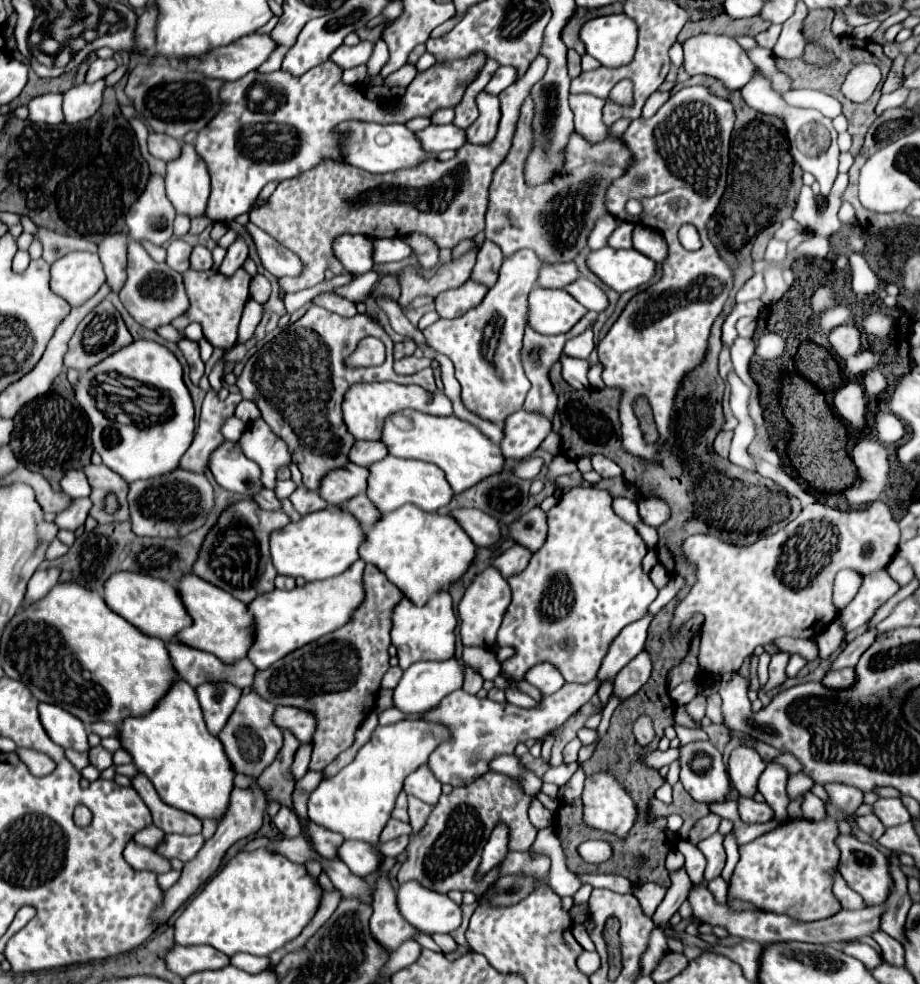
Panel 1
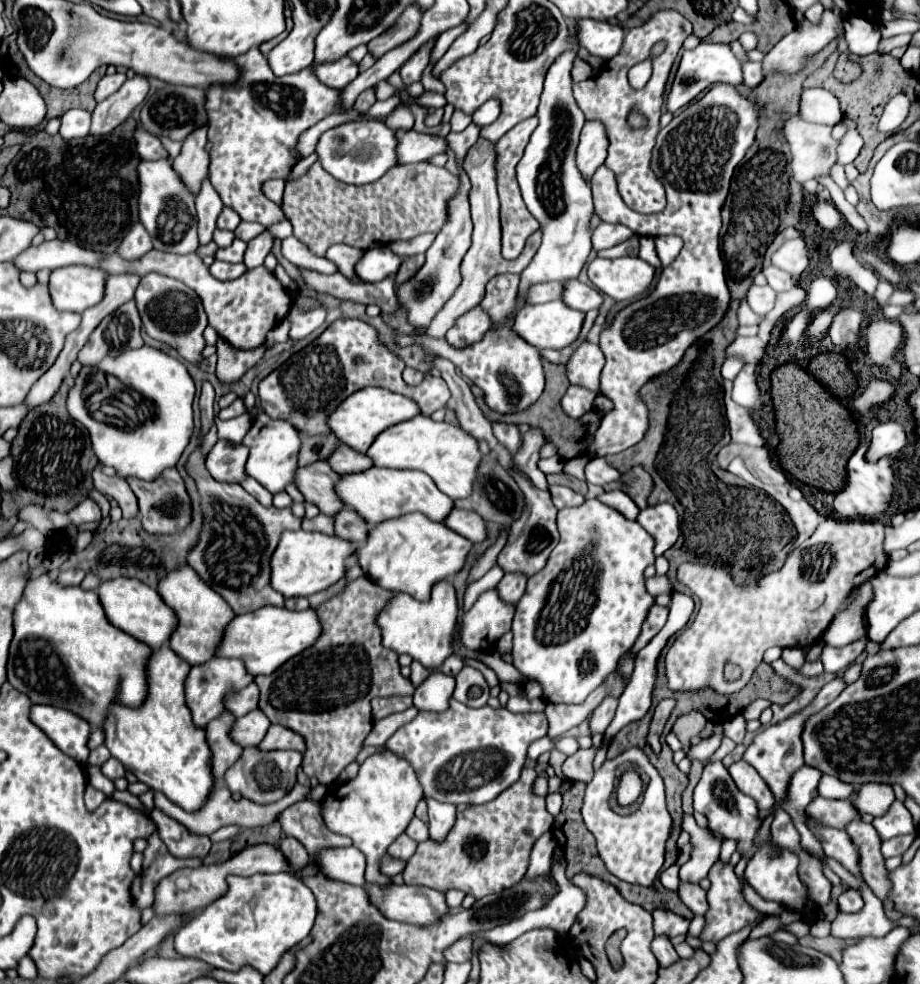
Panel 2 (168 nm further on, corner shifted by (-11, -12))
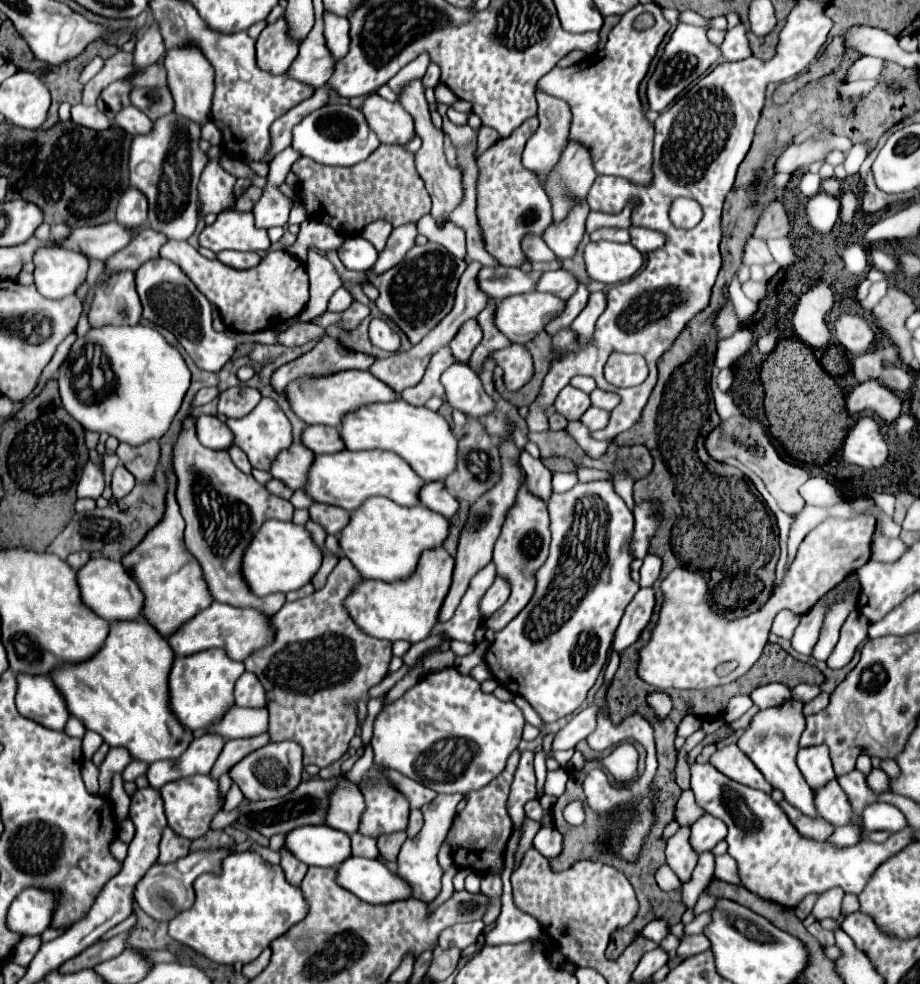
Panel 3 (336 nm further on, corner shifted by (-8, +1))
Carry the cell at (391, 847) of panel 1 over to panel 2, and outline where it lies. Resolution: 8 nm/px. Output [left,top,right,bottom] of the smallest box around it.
[381,855,405,877]

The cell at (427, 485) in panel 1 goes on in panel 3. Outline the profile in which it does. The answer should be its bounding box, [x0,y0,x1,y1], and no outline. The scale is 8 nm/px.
[304,450,424,512]

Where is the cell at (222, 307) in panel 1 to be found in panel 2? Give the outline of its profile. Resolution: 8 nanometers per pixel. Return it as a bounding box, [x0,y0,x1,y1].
[99,249,291,351]

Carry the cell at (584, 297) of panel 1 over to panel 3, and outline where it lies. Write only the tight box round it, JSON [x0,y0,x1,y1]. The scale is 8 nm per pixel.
[536,268,578,300]

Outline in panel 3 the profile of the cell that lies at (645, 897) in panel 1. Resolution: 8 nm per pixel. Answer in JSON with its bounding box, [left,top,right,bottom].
[640,920,668,944]

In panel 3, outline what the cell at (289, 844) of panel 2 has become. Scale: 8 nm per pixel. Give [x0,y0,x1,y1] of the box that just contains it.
[280,848,308,886]

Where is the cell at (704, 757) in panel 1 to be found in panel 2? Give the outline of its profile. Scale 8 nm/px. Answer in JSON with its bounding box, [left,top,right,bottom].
[695,761,761,857]

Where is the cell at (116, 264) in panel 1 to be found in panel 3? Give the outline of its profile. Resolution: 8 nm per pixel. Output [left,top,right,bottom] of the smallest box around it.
[116,188,148,228]

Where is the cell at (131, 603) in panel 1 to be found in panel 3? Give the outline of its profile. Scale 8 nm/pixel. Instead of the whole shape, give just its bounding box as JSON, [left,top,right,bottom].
[76,558,144,622]

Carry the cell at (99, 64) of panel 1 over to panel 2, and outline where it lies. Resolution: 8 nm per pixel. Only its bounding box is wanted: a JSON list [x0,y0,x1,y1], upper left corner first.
[95,73,125,101]

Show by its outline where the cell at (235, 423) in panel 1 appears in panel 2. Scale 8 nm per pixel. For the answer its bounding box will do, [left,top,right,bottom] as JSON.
[215,413,251,445]

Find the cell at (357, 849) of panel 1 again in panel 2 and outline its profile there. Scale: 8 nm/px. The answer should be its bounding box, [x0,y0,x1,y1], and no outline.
[315,847,365,887]

